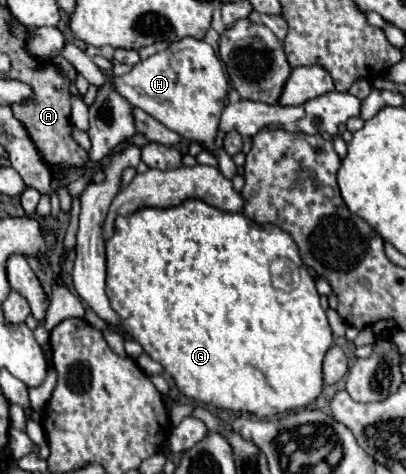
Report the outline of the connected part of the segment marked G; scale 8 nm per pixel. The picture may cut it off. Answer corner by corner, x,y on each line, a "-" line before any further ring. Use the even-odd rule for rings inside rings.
184,200
174,208
140,208
130,216
118,216
114,224
114,236
106,242
106,288
112,308
122,318
122,326
128,334
140,342
144,352
160,362
164,370
174,378
178,390
198,402
212,404
216,408
228,408
234,412
250,412
258,418
276,416
294,408
308,406
322,392
322,360
334,342
332,330
326,320
326,312
320,306
320,296
316,292
310,274
302,274
302,260
298,256
298,246
282,228
272,224
256,224
244,214
222,212
204,200

